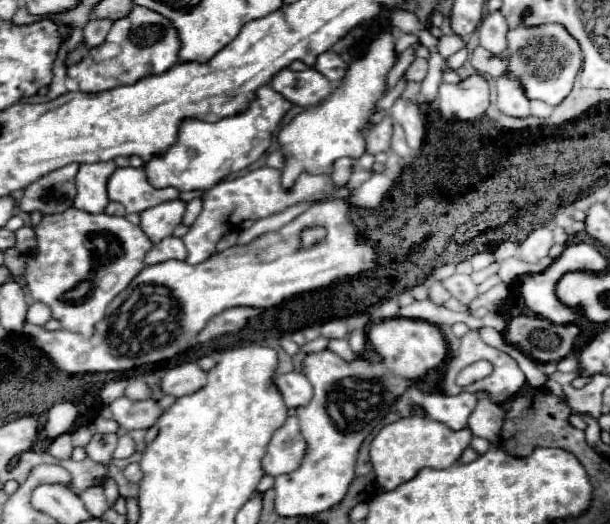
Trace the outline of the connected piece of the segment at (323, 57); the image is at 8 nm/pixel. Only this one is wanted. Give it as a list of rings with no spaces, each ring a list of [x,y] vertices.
[[[322,52],[314,64],[314,68],[324,74],[332,84],[338,84],[340,78],[344,78],[344,66],[346,62],[336,52]]]

